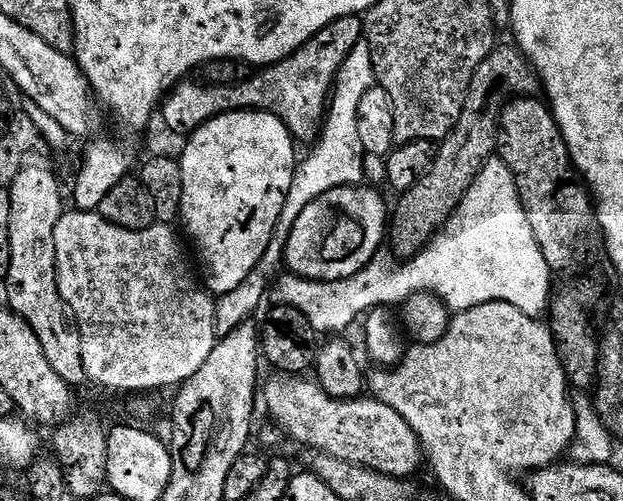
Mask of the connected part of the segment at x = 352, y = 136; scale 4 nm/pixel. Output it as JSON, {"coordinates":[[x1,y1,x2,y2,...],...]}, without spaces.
{"coordinates":[[361,40,354,44,350,56,342,60,342,68,336,74,334,89,330,95,330,105,327,107,326,121,319,133,318,141,312,155,297,165,293,176,293,184,286,196,285,207,282,208,281,218,277,222,277,228,270,240,269,247,257,264,255,270,246,276,242,284,232,292,226,292,219,296,220,305,220,334,228,337,239,325,249,321,252,313,263,304,264,298,269,297,274,283,281,277,285,269,286,261,284,253,288,248,288,237,306,204,318,200,326,192,343,186,358,186,365,181,364,149,362,140,358,140,358,104,362,104,362,96,377,85,374,72,374,60,367,41]]}

